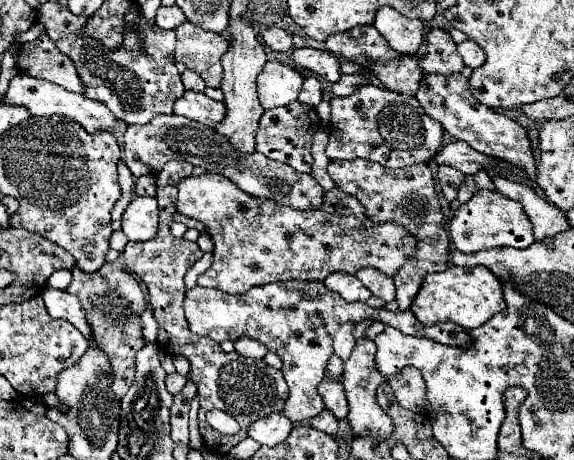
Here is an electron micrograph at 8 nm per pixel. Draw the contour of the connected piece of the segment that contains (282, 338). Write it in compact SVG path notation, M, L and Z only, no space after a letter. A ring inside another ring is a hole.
M288 280L288 282L272 282L266 286L254 286L244 294L232 296L220 290L194 286L186 292L184 312L190 324L190 330L198 336L208 336L216 342L232 340L236 342L240 336L248 334L250 338L260 340L268 350L276 352L284 362L284 378L290 388L290 396L284 406L284 416L294 424L304 424L318 416L324 410L322 398L316 392L316 386L324 378L324 368L328 358L332 356L332 340L336 330L346 322L382 322L392 326L408 336L430 338L448 346L470 346L470 336L458 324L442 322L424 326L412 312L390 312L386 308L370 308L366 302L348 304L336 292L324 288L322 282L304 282L304 280Z

